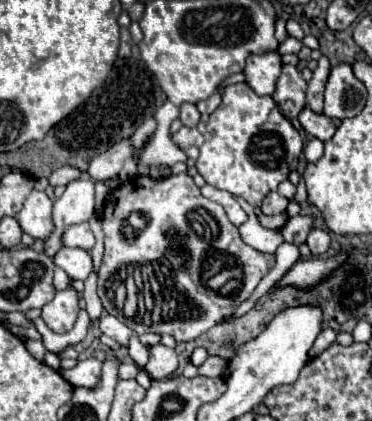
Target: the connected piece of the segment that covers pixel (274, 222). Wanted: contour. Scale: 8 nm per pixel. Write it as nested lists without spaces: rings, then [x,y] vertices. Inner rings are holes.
[[[260,214],[258,220],[260,220],[262,226],[278,230],[278,228],[282,228],[282,226],[286,224],[286,214],[278,214],[278,216],[266,216],[266,214]]]

